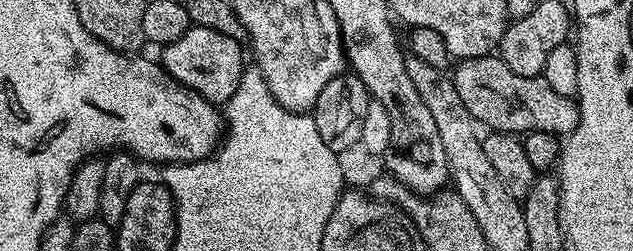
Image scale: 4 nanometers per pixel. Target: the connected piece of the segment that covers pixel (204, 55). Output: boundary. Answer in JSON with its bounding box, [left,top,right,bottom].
[158,25,246,103]

